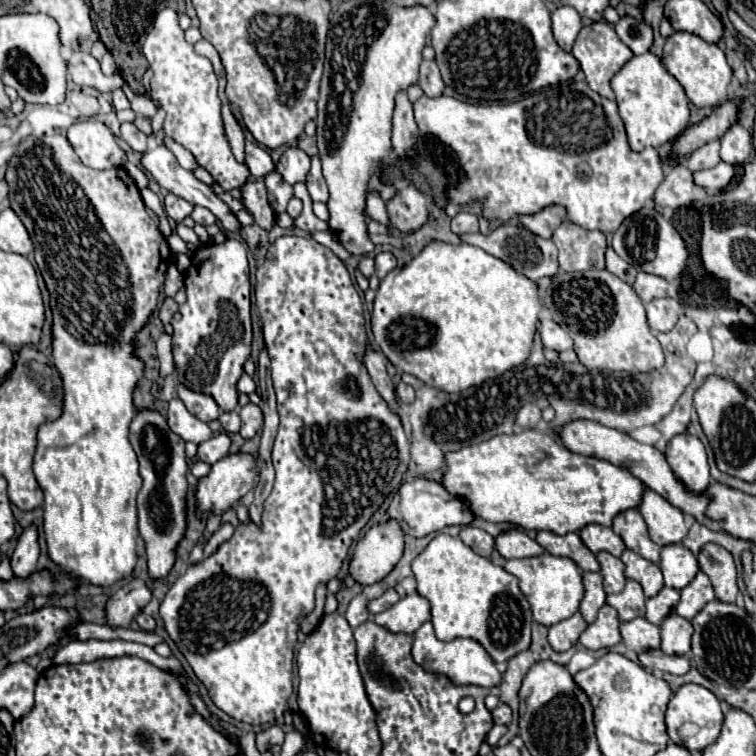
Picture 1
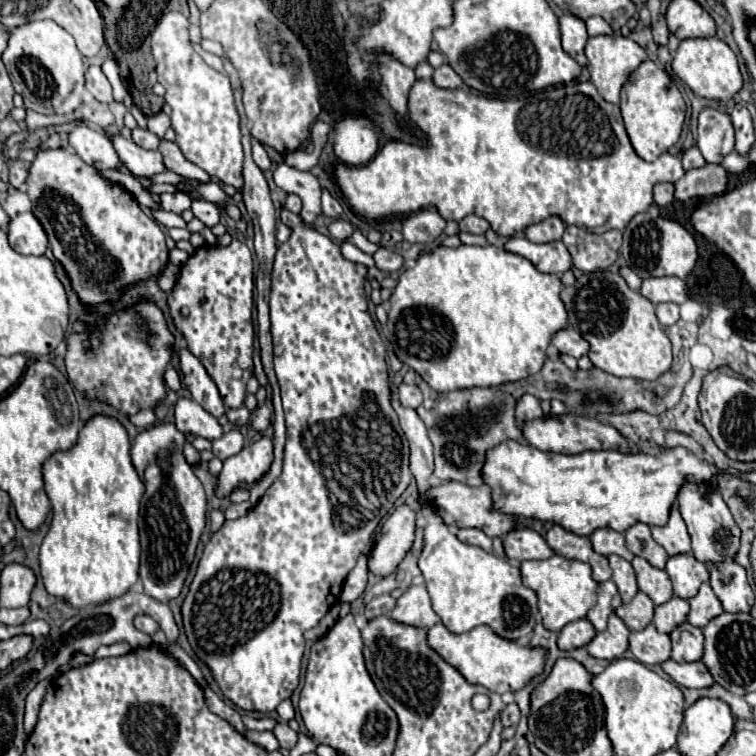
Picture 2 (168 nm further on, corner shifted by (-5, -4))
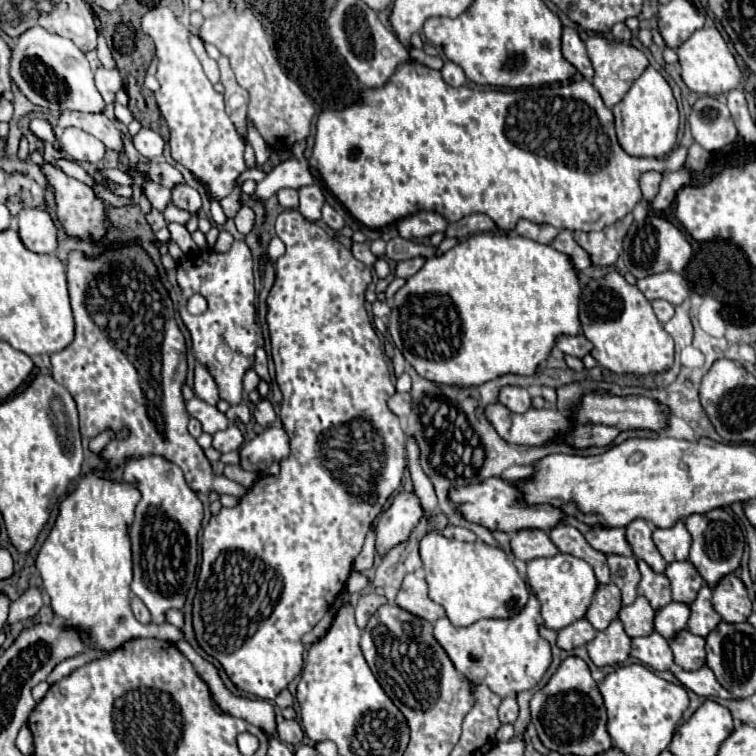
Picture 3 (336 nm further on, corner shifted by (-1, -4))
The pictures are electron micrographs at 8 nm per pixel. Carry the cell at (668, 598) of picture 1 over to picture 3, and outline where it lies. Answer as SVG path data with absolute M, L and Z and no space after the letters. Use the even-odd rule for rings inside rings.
M669 603L655 613L655 631L665 639L673 639L679 631L687 629L689 607L685 603Z

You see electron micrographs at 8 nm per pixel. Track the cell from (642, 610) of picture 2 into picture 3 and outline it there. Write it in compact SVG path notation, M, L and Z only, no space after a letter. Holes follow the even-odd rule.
M639 595L635 599L635 603L625 605L619 611L619 621L623 623L625 633L629 637L651 635L653 633L653 617L655 617L655 611L643 595Z

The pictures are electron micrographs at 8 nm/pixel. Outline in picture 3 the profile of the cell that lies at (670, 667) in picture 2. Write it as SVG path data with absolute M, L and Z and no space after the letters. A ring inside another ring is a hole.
M707 665L697 669L697 671L675 669L675 675L683 687L695 691L701 697L723 697L723 699L729 697L729 699L733 699L733 695L719 685L719 681L715 679L715 675L711 673L711 669Z

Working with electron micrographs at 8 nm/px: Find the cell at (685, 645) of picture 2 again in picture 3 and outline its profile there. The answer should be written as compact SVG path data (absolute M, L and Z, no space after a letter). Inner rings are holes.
M681 631L677 637L669 641L675 665L679 665L685 671L695 671L705 665L705 639L699 635L693 635L691 631Z

